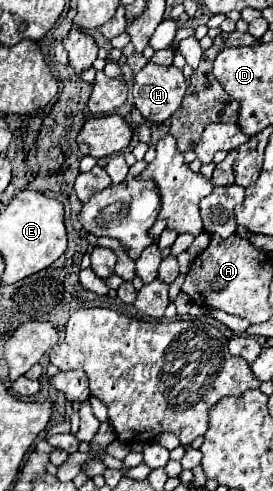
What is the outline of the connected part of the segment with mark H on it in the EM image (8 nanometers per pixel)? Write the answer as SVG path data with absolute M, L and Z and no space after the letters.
M152 62L134 76L132 84L134 104L152 124L168 120L178 110L184 92L186 82L182 70L176 66L158 66Z

